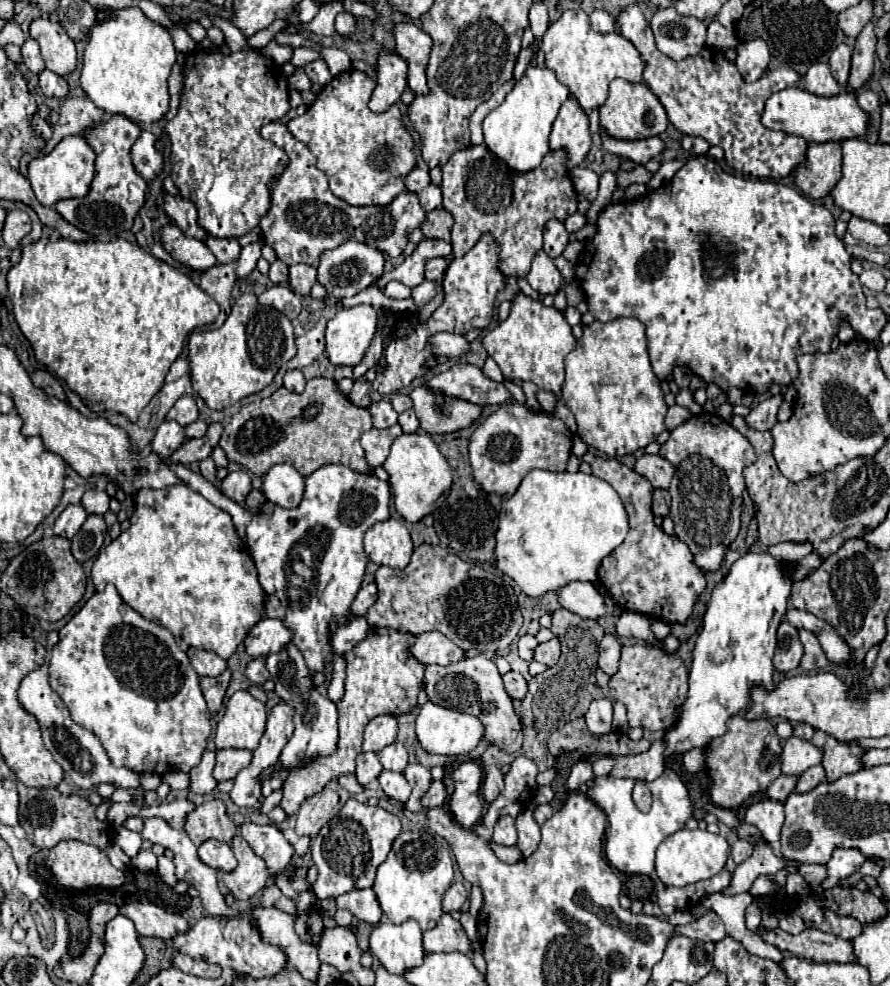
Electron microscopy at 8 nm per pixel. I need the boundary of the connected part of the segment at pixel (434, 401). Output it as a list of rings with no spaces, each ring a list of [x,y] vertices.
[[[415,387],[409,393],[413,409],[427,433],[451,433],[469,427],[481,415],[481,407],[469,401],[435,395],[427,387]]]

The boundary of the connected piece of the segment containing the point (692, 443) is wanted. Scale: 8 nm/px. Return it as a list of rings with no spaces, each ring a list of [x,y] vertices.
[[[701,413],[693,415],[685,423],[681,423],[677,429],[671,431],[671,437],[665,445],[661,445],[659,455],[667,459],[675,467],[675,475],[669,487],[669,493],[673,497],[671,501],[671,519],[675,523],[675,535],[687,543],[695,557],[695,565],[703,571],[717,571],[721,567],[723,555],[731,539],[737,537],[739,533],[739,515],[741,515],[741,505],[743,505],[743,491],[745,491],[745,481],[743,481],[743,469],[757,459],[753,445],[743,437],[735,427],[731,427],[727,421],[723,421],[717,415],[711,413]]]

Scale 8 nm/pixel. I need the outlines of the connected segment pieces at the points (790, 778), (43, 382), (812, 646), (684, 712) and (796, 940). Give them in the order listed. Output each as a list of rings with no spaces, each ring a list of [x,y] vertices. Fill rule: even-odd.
[[[781,775],[777,777],[769,789],[767,789],[767,795],[771,799],[777,799],[777,801],[785,801],[793,791],[795,791],[795,785],[797,785],[797,777],[795,775]]]
[[[37,369],[37,371],[33,371],[29,377],[31,377],[31,381],[33,381],[37,387],[41,387],[47,395],[53,395],[53,397],[65,401],[65,391],[63,391],[61,383],[59,383],[49,371]]]
[[[799,629],[799,639],[803,643],[803,649],[805,649],[805,655],[801,659],[801,667],[805,671],[813,671],[813,669],[823,669],[829,665],[821,645],[819,645],[819,639],[815,637],[815,633],[807,631],[807,629]]]
[[[751,551],[739,557],[729,573],[723,577],[721,583],[715,585],[711,593],[711,601],[707,605],[705,617],[703,617],[703,627],[695,643],[693,651],[693,665],[689,671],[689,693],[687,701],[681,707],[679,721],[675,729],[669,729],[663,737],[665,743],[665,759],[671,759],[673,755],[683,755],[695,747],[705,747],[709,741],[725,733],[725,721],[735,713],[741,713],[749,709],[751,699],[749,699],[749,689],[753,685],[761,685],[767,689],[773,689],[773,651],[775,651],[775,633],[777,627],[787,613],[787,603],[791,595],[791,579],[785,573],[783,565],[769,555],[767,551]]]
[[[759,927],[763,941],[779,947],[781,951],[791,951],[797,957],[817,961],[817,963],[853,963],[855,953],[851,941],[839,939],[831,933],[819,929],[805,929],[799,935],[787,935],[781,929],[769,931]]]

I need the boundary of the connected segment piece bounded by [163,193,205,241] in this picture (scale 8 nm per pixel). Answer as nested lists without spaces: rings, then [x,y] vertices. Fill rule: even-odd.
[[[163,193],[163,211],[171,217],[171,221],[187,235],[195,237],[199,241],[205,241],[205,231],[197,225],[197,209],[189,199],[173,197],[169,193]]]

